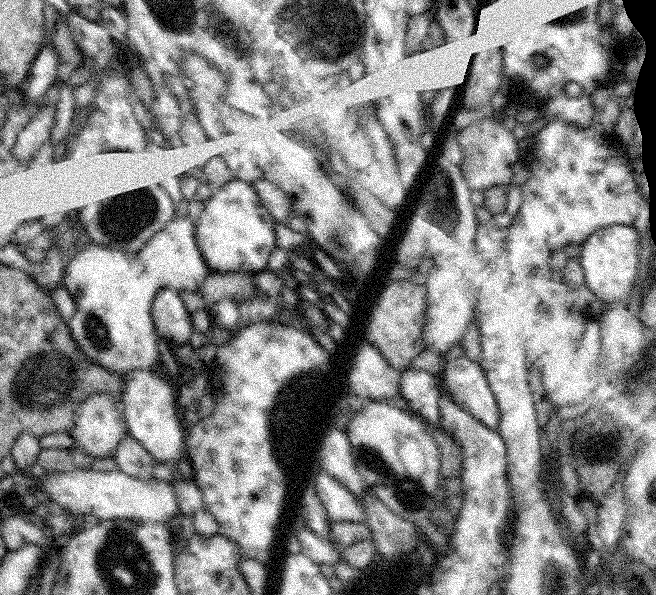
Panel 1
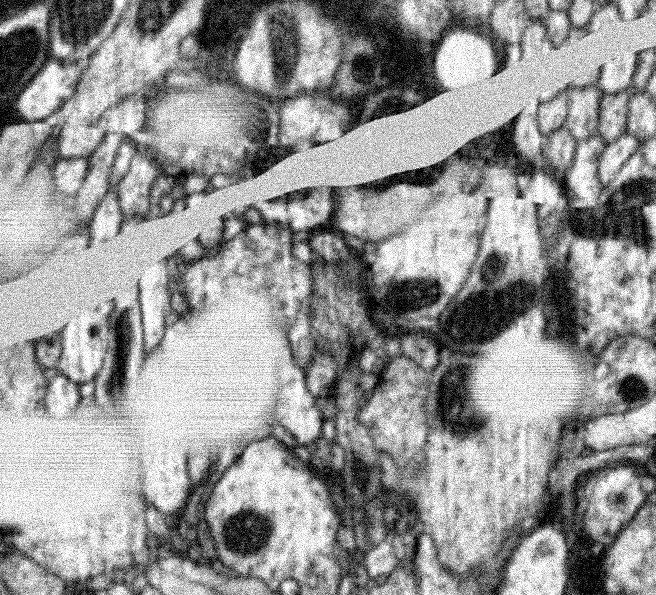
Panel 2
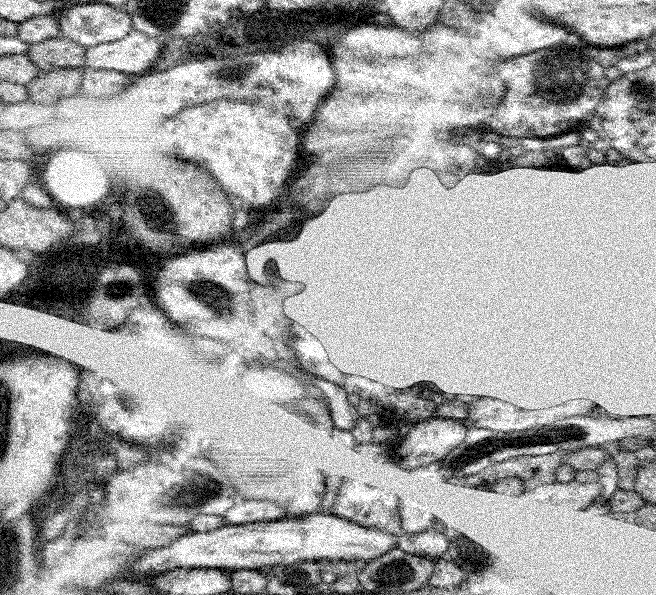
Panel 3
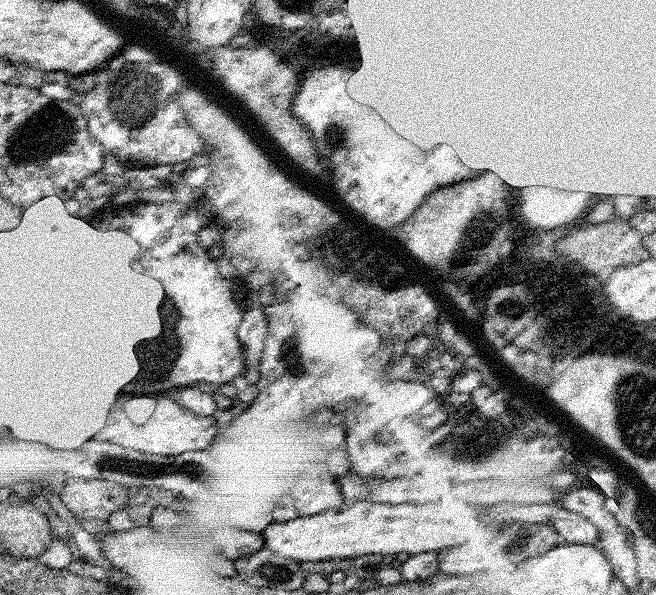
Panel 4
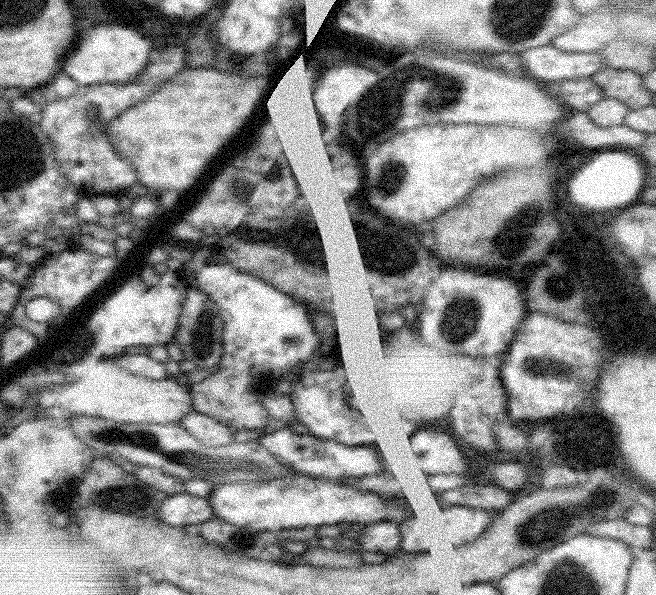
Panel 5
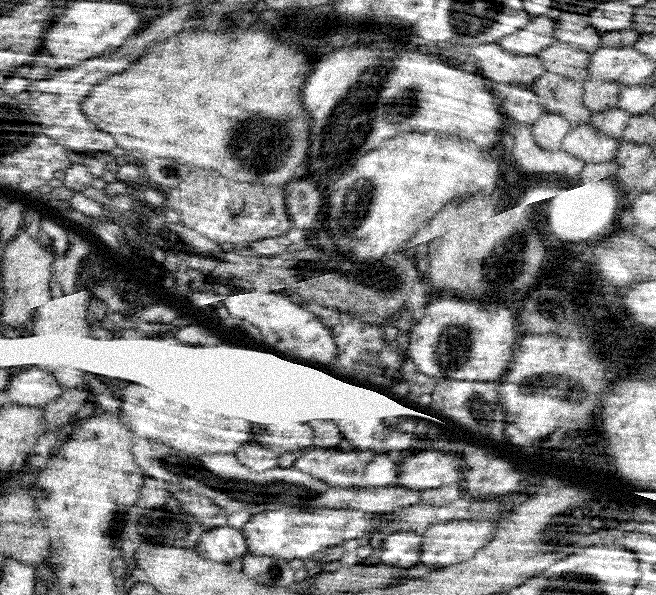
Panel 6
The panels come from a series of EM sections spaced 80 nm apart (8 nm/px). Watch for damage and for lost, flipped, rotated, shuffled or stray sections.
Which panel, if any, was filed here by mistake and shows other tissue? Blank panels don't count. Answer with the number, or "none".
1

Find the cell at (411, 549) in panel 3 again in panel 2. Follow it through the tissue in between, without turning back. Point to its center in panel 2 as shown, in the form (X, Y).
(61, 394)

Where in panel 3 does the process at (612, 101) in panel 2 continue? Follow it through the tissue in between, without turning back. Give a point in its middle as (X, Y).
(56, 54)

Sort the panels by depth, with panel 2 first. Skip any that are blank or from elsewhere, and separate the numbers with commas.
2, 6, 5, 4, 3

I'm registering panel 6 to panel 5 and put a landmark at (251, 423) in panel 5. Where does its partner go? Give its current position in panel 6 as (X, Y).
(294, 447)

